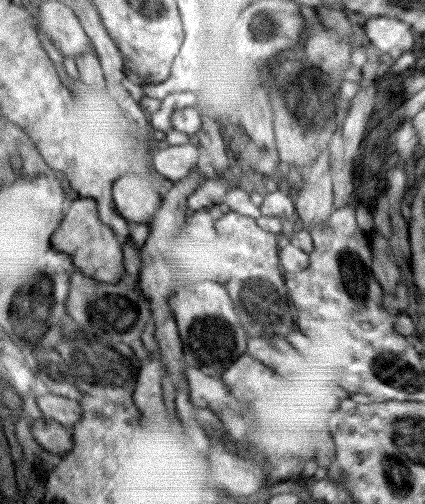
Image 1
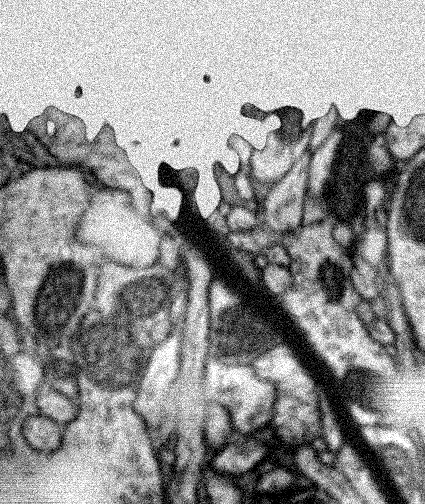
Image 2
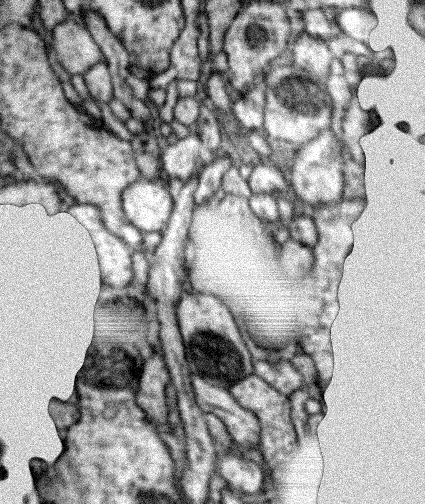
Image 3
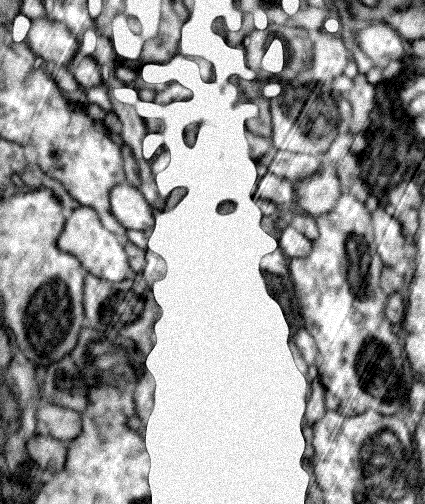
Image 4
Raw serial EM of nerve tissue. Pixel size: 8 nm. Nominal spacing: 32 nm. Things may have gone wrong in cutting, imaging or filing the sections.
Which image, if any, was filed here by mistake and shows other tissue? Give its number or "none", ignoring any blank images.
none

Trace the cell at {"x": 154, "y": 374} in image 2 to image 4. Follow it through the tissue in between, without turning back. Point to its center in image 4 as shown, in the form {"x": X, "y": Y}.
{"x": 149, "y": 393}

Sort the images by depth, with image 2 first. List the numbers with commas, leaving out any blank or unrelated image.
2, 3, 1, 4

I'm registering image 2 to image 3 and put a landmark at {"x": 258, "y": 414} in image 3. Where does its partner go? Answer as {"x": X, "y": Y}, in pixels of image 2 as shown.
{"x": 275, "y": 385}

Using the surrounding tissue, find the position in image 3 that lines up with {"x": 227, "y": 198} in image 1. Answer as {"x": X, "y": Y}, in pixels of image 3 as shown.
{"x": 221, "y": 180}

